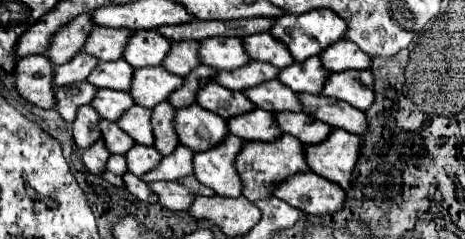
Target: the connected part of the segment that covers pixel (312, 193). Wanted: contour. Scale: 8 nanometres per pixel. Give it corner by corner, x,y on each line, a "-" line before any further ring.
298,173
274,189
274,197
310,215
334,215
342,211
346,191
316,173

